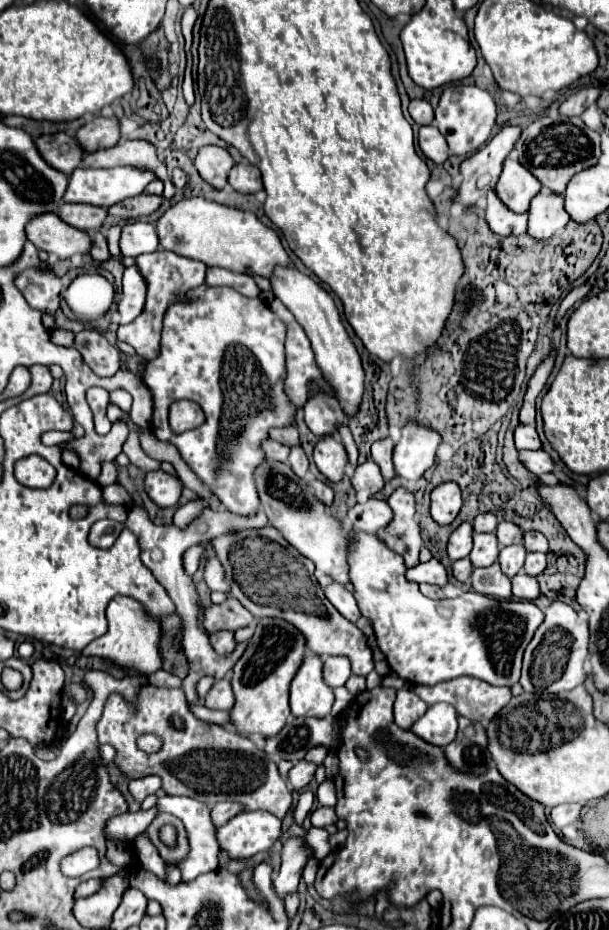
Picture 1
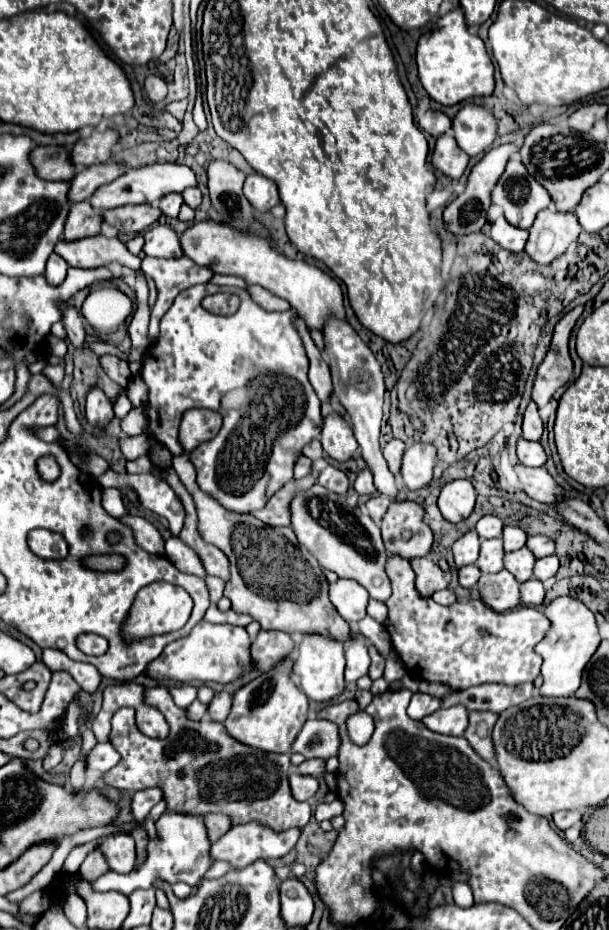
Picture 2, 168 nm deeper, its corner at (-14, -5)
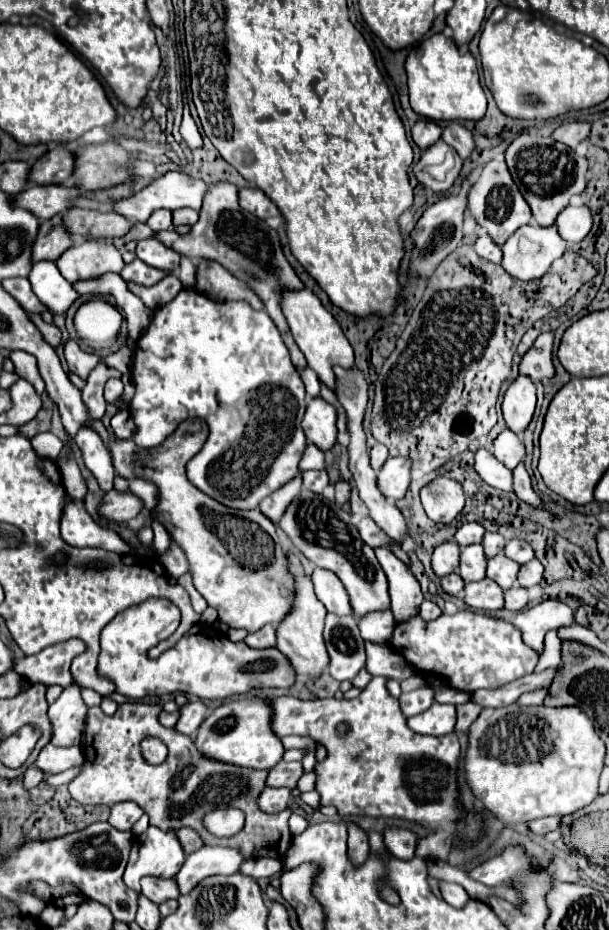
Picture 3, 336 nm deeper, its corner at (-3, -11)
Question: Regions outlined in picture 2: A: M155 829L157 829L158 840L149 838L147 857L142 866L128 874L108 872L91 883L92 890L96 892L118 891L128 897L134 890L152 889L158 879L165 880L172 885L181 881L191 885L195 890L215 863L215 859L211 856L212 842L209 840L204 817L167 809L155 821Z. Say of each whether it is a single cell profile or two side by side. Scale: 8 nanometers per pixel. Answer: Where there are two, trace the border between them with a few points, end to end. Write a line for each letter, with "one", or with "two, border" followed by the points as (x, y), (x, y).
A: one

